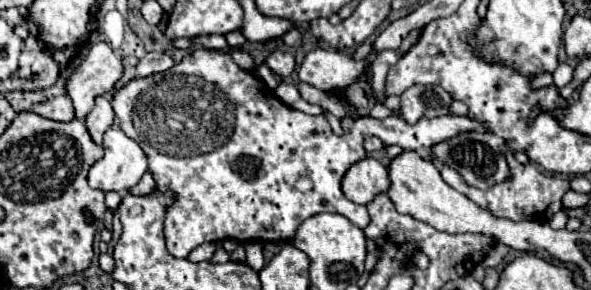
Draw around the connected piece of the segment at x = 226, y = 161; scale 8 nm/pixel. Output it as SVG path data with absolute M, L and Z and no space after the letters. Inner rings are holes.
M197 48L187 54L179 64L161 74L147 78L133 78L113 96L113 110L121 122L121 130L139 142L149 160L149 172L153 174L159 190L171 190L177 194L173 206L165 216L165 240L167 250L175 258L187 258L193 248L203 242L221 242L233 238L245 242L275 242L289 240L299 224L319 212L337 212L347 216L355 226L365 228L369 224L367 208L345 198L341 192L341 178L351 164L366 158L363 147L367 136L379 136L385 144L397 144L403 150L429 150L433 144L449 140L461 132L485 130L485 126L467 116L437 116L421 118L417 124L407 124L403 118L371 118L371 116L343 116L343 134L337 136L325 116L309 116L283 104L271 90L261 88L255 74L241 70L231 54L219 50ZM229 120L233 122L233 134L229 138Z

